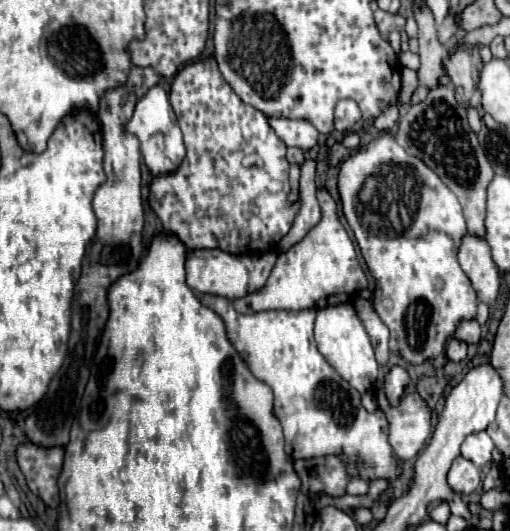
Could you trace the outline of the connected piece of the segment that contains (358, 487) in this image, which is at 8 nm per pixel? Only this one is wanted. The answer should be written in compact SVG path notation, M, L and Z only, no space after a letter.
M353 478L349 482L349 488L347 488L349 494L355 494L355 496L365 496L369 492L369 482L363 480L363 478Z

